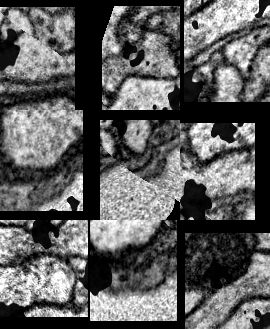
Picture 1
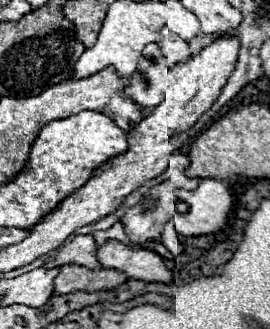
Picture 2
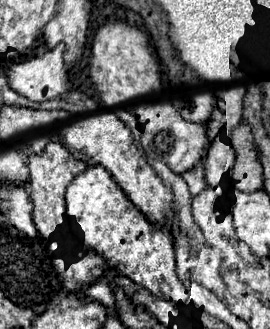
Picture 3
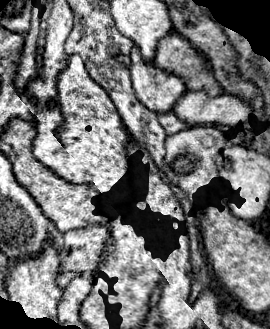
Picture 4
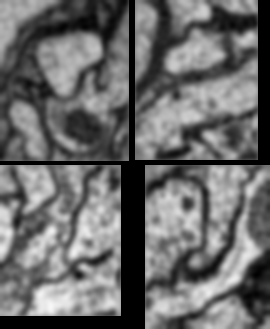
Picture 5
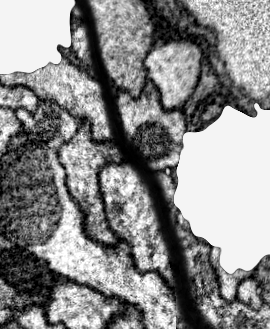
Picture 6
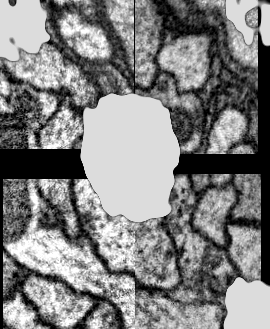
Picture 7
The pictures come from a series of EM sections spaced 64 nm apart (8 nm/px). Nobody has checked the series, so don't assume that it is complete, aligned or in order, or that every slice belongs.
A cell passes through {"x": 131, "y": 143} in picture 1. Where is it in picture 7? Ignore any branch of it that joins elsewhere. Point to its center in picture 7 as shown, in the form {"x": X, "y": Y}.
{"x": 232, "y": 125}

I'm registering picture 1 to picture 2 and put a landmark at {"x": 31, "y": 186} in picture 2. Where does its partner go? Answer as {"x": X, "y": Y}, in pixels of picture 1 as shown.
{"x": 30, "y": 280}

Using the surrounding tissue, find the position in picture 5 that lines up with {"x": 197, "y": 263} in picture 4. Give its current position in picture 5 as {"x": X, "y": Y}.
{"x": 157, "y": 89}

